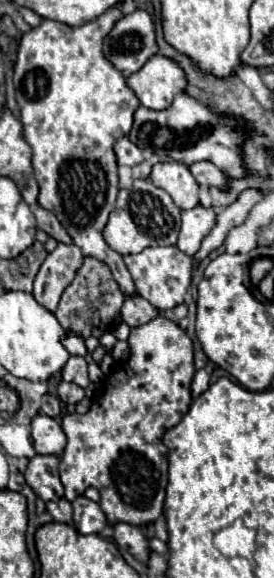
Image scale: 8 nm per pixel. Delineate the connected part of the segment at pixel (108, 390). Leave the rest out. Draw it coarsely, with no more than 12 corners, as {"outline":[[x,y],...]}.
{"outline":[[159,315],[85,415],[63,417],[65,499],[163,515],[163,433],[191,405],[193,341]]}

